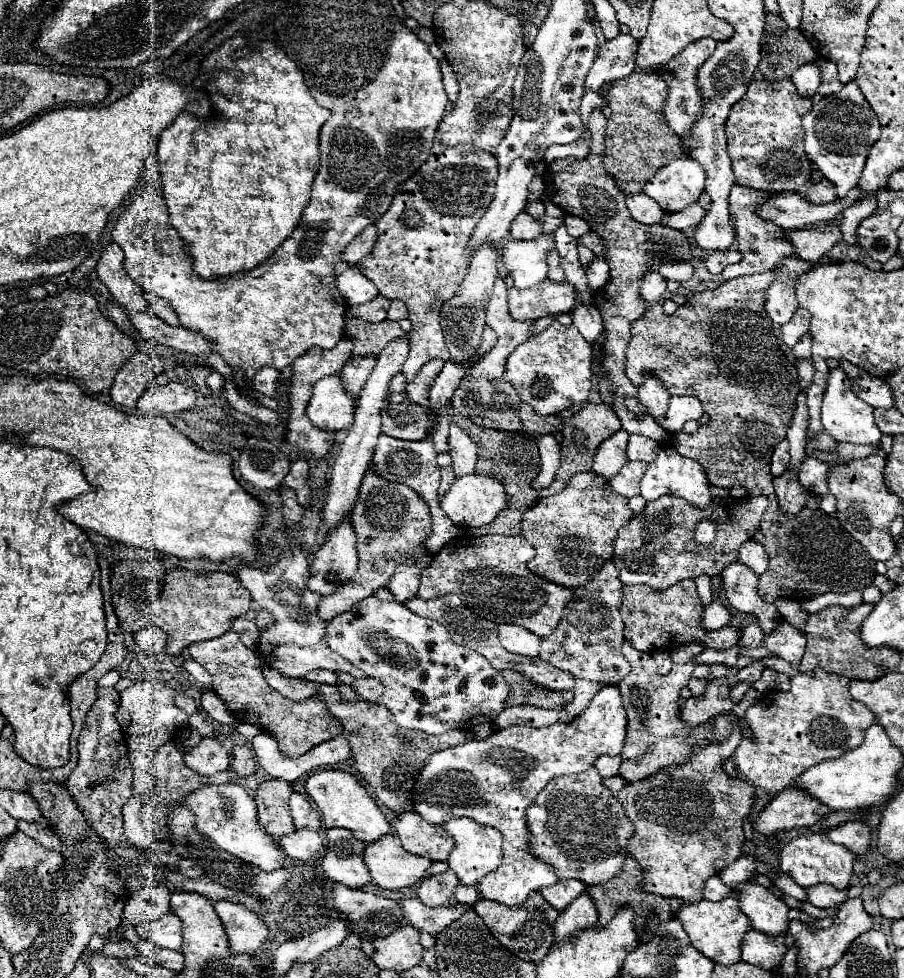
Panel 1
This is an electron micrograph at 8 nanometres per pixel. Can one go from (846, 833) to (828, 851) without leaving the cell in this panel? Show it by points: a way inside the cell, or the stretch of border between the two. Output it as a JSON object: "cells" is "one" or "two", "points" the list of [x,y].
{"cells":"two","points":[[825,830],[825,832],[828,834],[828,837],[833,842],[835,842],[835,844],[846,846],[850,850],[850,853],[855,854],[856,859]]}

